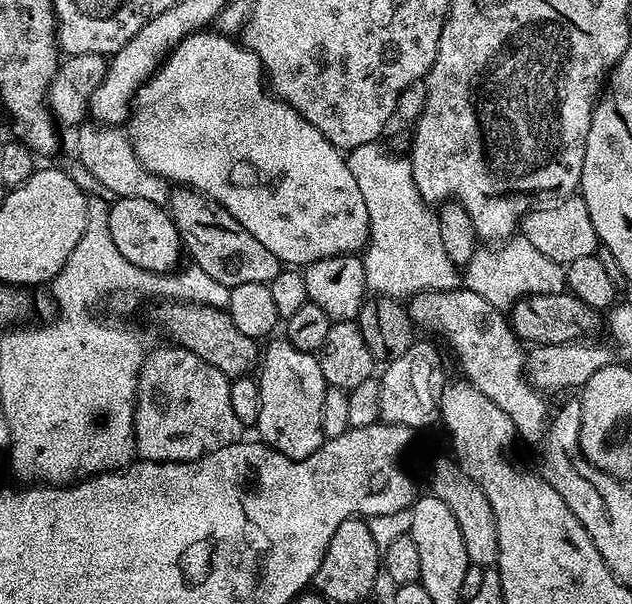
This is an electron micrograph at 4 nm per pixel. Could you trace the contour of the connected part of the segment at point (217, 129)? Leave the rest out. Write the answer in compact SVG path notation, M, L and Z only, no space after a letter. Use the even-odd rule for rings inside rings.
M196 32L187 38L182 38L175 45L174 50L163 59L162 66L152 74L151 79L135 93L133 109L129 115L129 135L135 150L135 160L139 161L149 173L166 179L168 183L199 191L208 198L215 199L236 218L245 231L252 233L269 252L273 252L273 255L288 267L306 268L309 263L329 256L359 254L367 245L369 212L365 212L365 200L361 200L357 180L353 180L353 172L349 172L346 157L339 147L325 140L325 136L321 136L321 132L317 132L317 128L309 124L309 120L305 120L290 104L265 89L263 61L253 51L248 50L242 41L235 39L234 42L231 39L234 37L223 32L207 33L211 32Z

